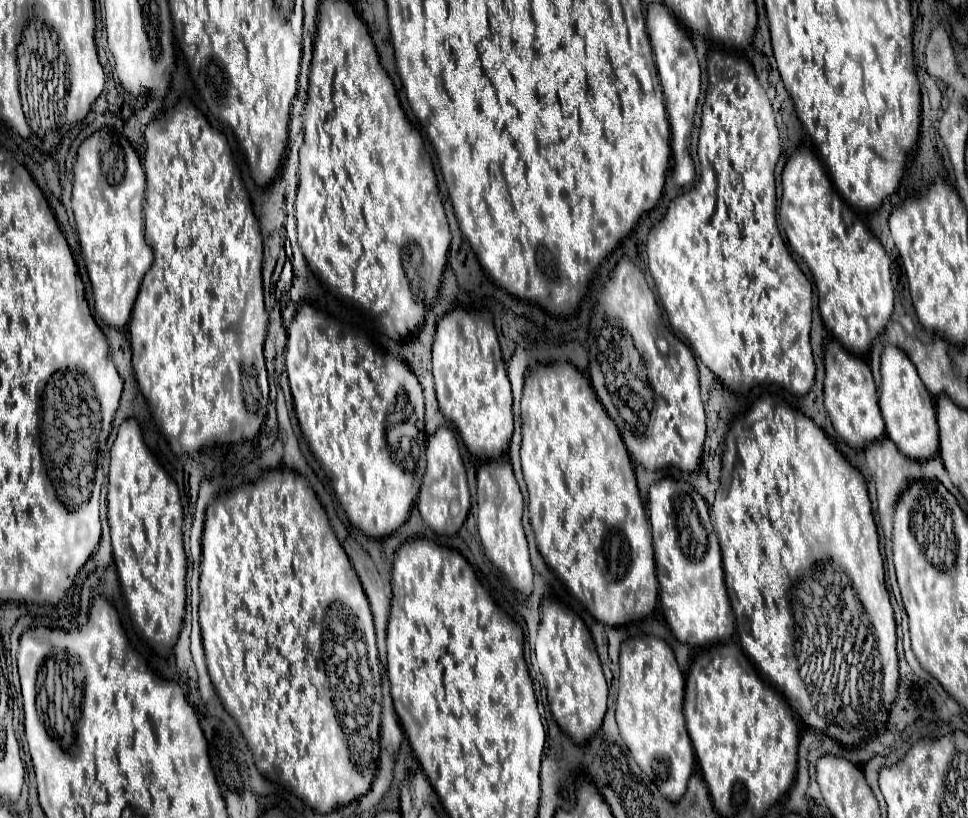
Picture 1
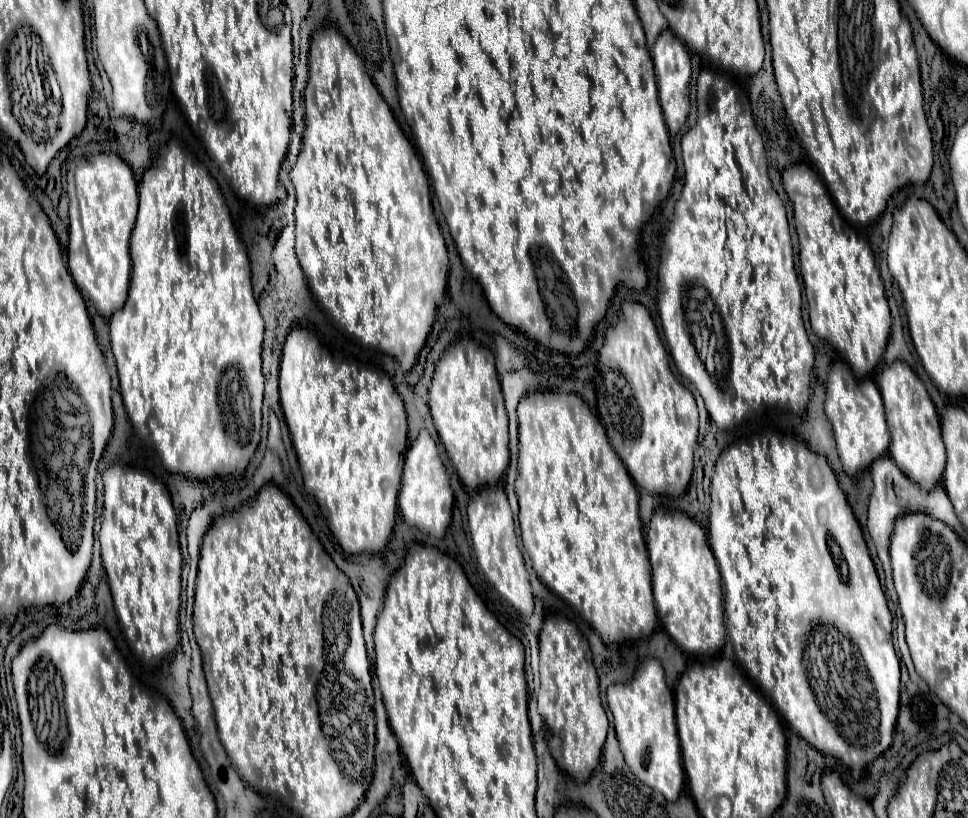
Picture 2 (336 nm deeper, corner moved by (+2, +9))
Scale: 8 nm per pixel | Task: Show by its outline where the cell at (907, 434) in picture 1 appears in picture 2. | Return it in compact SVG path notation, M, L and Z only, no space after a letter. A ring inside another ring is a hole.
M895 360L891 366L883 368L879 374L879 392L885 404L885 416L891 432L891 446L889 456L893 456L895 464L909 476L913 482L921 484L923 488L933 488L933 484L941 482L943 468L945 468L945 446L941 440L939 418L935 406L917 378L917 374L909 368L907 362Z

